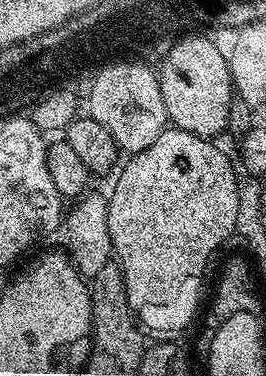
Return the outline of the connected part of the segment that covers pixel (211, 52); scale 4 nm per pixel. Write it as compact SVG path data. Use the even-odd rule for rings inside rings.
M204 41L181 43L170 55L160 79L163 104L169 113L169 122L176 129L195 132L195 136L210 140L224 132L235 103L235 91L229 59L217 42L212 45Z

